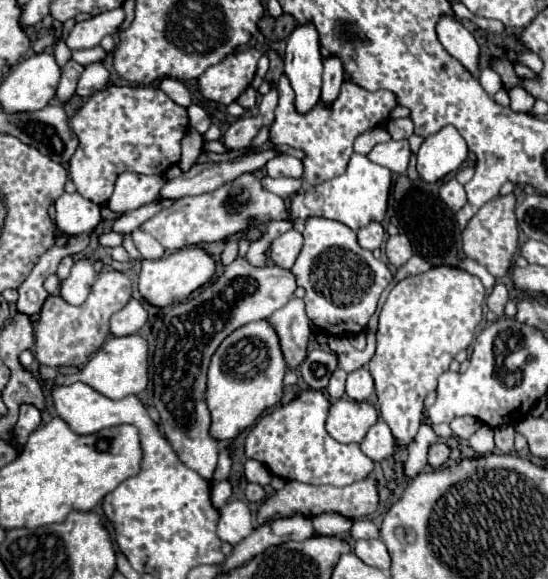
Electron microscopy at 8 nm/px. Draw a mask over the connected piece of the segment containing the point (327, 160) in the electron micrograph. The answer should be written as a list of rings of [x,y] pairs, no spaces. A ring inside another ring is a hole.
[[[285,75],[279,79],[279,105],[275,109],[275,121],[269,127],[269,141],[273,145],[291,145],[295,149],[305,151],[303,159],[303,179],[309,185],[319,185],[327,179],[333,179],[345,173],[345,167],[353,153],[353,141],[357,135],[385,123],[389,119],[391,109],[397,105],[395,95],[391,91],[365,91],[351,81],[343,81],[341,93],[333,103],[333,109],[325,109],[323,103],[317,103],[315,109],[307,115],[299,115],[293,107],[293,89]]]

